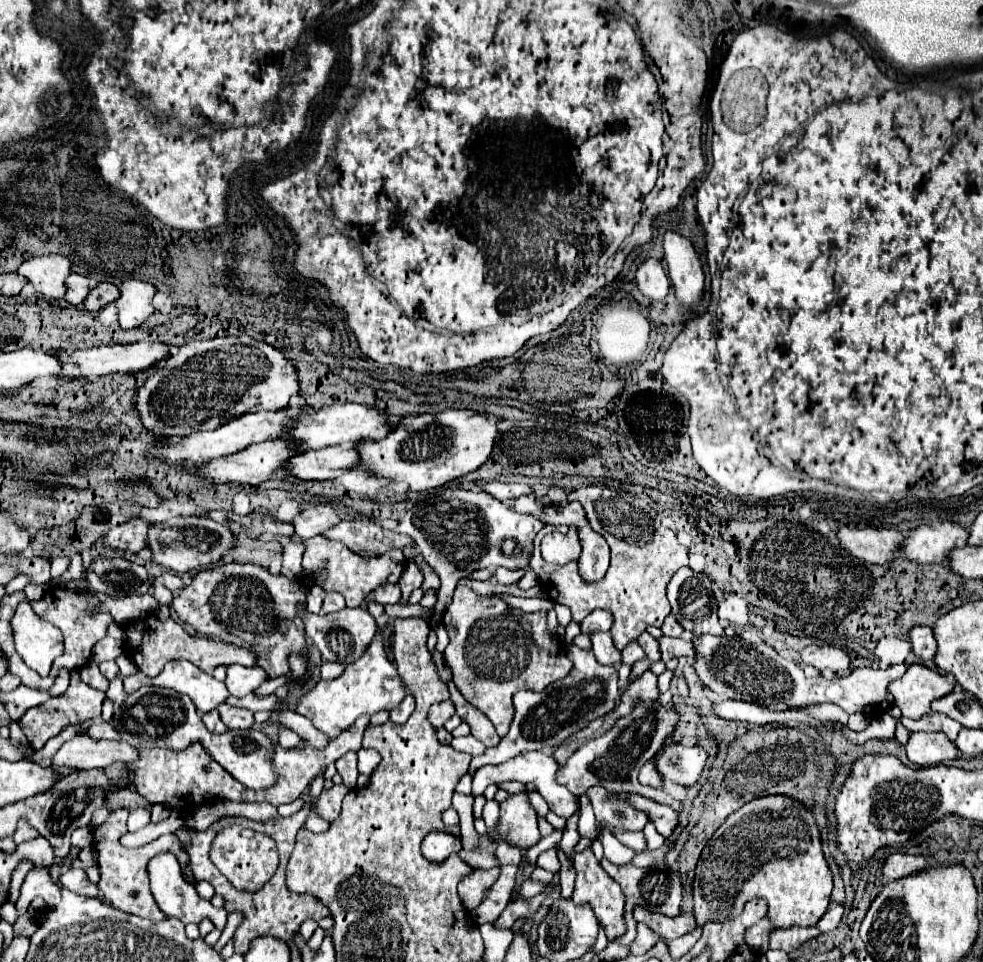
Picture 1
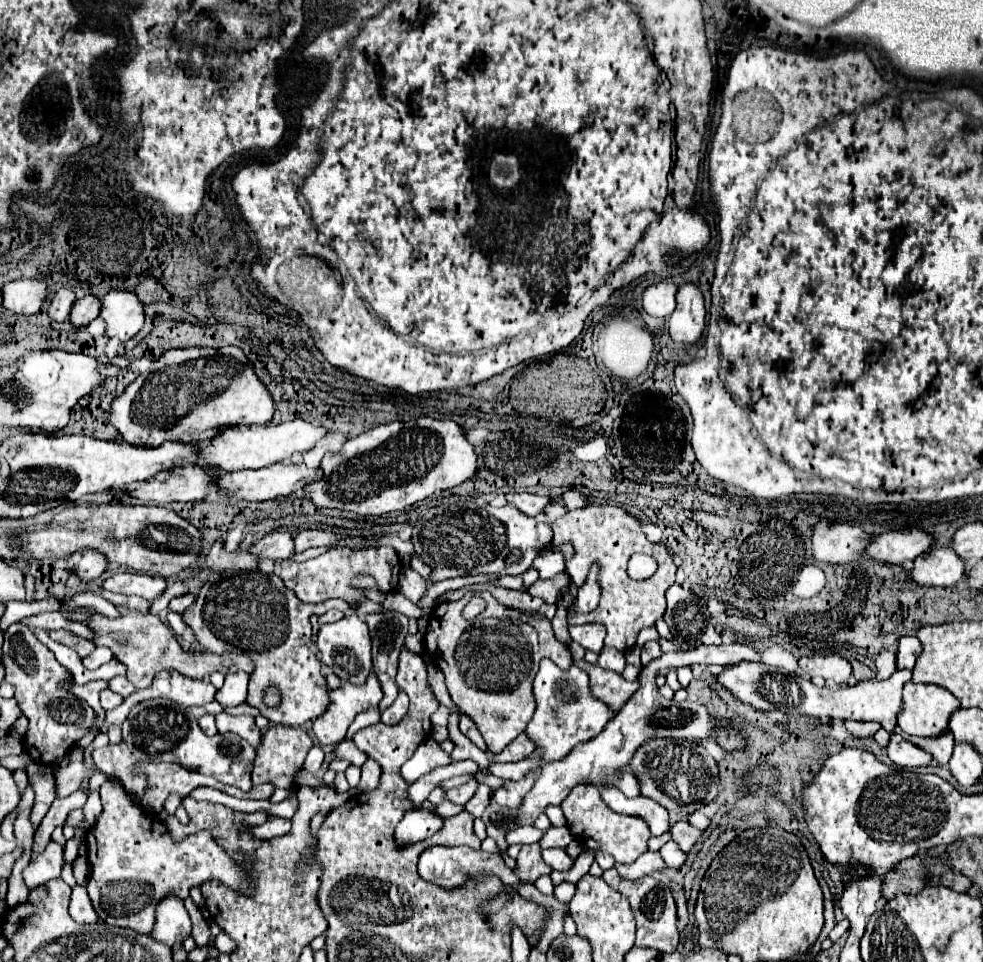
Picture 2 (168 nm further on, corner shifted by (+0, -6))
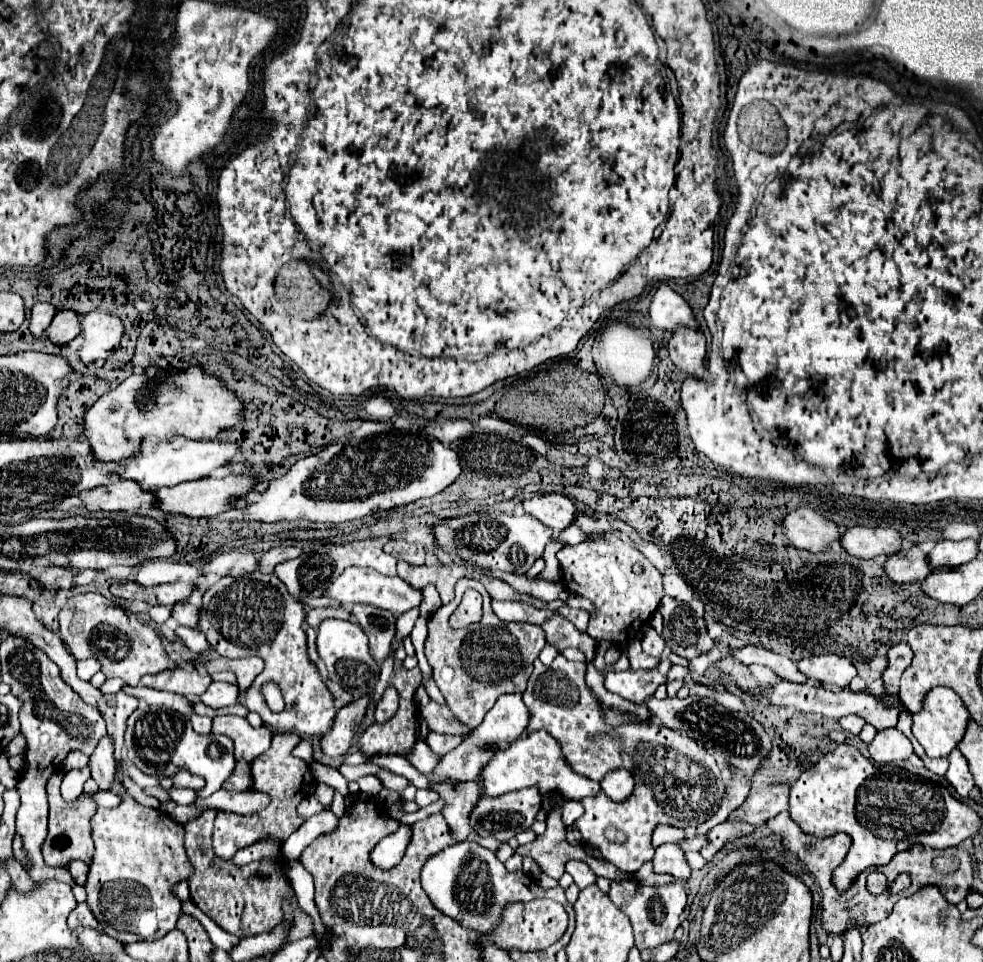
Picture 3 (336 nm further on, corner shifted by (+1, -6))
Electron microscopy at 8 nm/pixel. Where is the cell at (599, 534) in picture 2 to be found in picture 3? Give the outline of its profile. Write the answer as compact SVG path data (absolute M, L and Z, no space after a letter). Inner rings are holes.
M605 534L605 540L587 540L577 546L567 546L557 552L557 560L563 572L563 584L569 592L589 598L597 606L597 614L589 620L587 628L587 634L595 640L609 640L615 646L631 642L663 598L657 568L639 550L633 550L613 534ZM633 564L641 564L643 572L633 574Z

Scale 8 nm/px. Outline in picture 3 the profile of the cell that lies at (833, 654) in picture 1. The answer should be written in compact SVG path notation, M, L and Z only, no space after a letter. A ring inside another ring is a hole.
M813 656L799 662L799 670L809 678L839 688L849 688L849 682L857 676L855 666L843 656Z

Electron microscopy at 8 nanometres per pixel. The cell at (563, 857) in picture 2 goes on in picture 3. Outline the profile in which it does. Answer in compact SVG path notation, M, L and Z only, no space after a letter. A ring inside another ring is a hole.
M571 860L567 864L567 872L573 876L573 880L579 888L587 888L587 886L595 884L595 880L597 880L597 876L591 872L591 868L579 860Z

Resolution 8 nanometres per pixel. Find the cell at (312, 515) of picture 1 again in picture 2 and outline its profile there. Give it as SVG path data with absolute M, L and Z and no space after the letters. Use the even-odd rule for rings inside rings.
M274 530L270 534L266 534L264 538L260 538L252 548L252 554L260 556L262 560L266 558L276 558L276 560L286 560L294 554L294 532L290 530Z

